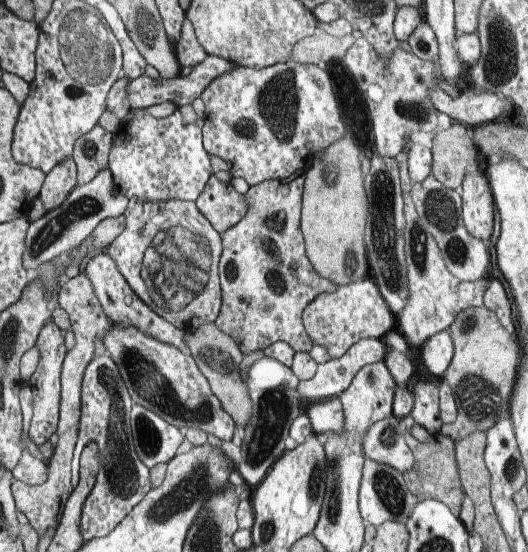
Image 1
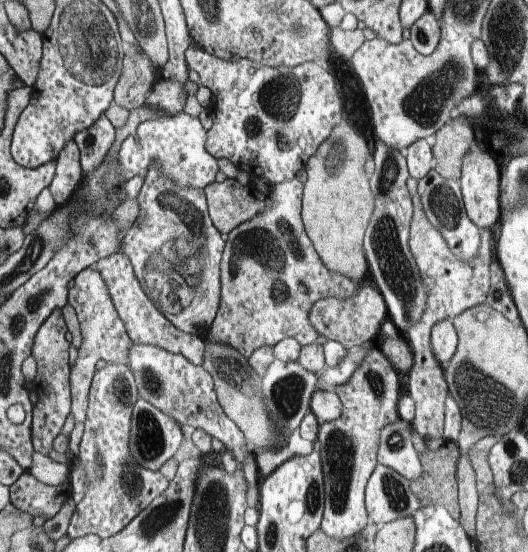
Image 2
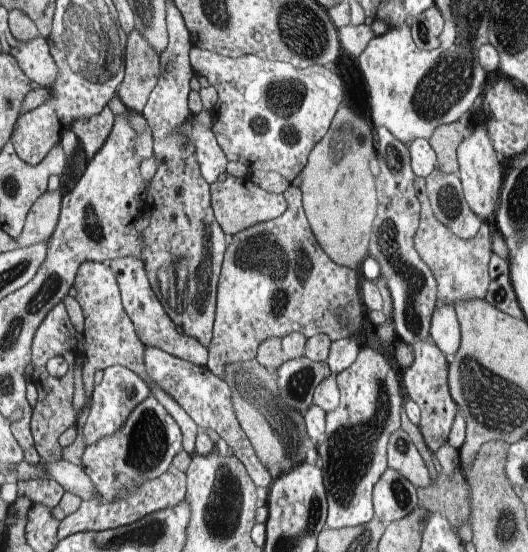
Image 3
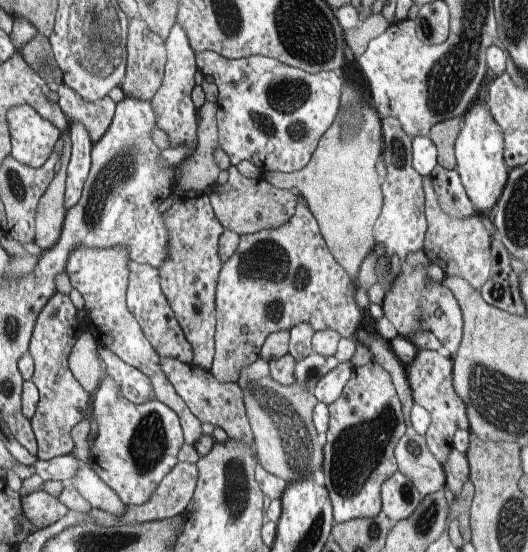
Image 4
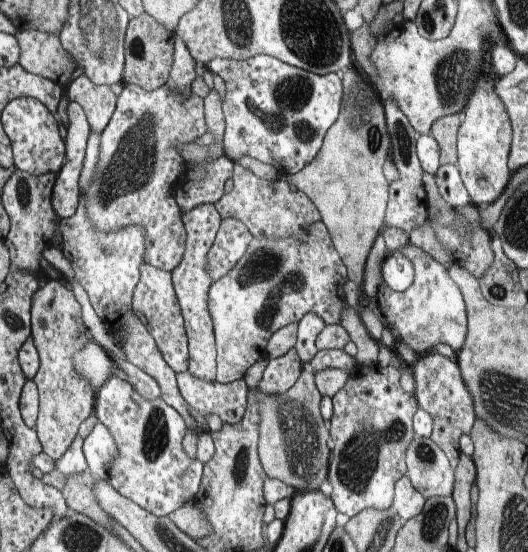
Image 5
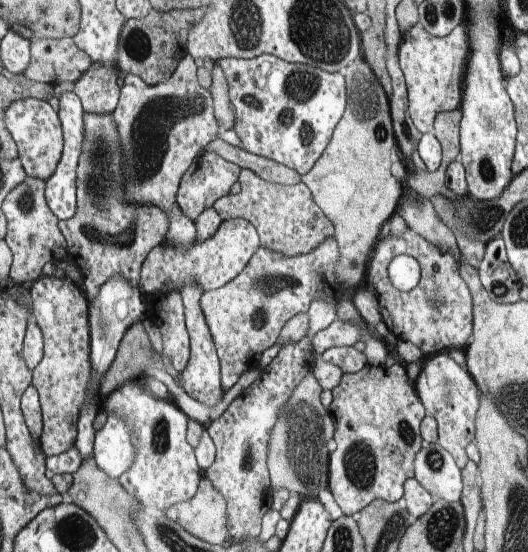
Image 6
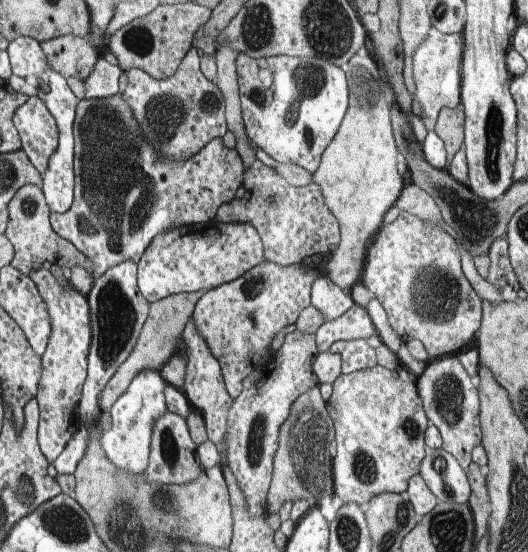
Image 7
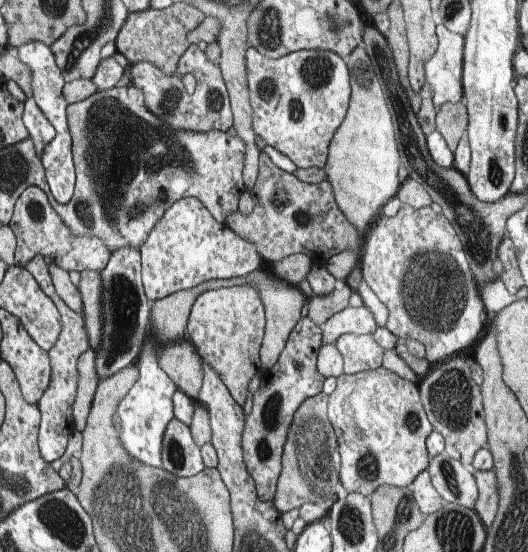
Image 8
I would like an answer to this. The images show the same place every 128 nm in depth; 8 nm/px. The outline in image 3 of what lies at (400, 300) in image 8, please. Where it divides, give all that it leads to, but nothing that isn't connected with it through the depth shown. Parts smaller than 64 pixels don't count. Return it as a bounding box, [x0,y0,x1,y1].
[429,306,461,361]

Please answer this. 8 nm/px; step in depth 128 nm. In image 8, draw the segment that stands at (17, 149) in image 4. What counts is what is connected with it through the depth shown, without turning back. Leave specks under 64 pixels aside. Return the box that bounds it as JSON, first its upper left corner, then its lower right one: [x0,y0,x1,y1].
[23,97,55,156]

